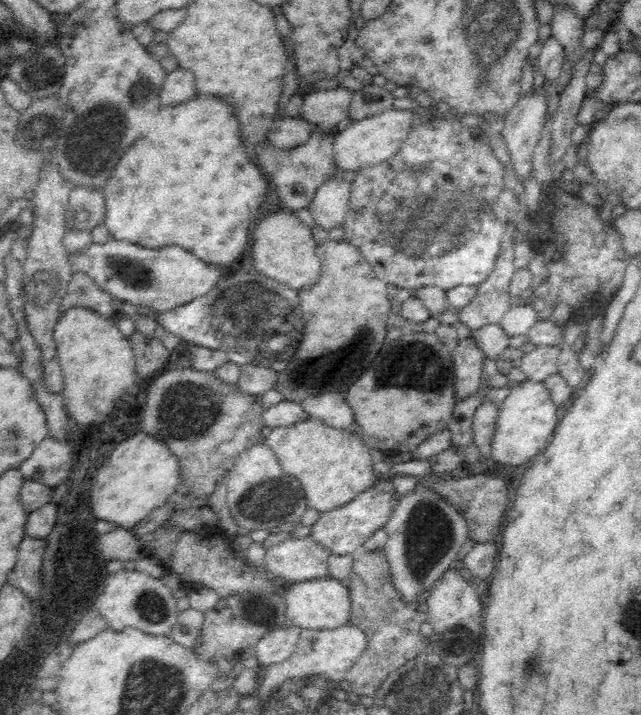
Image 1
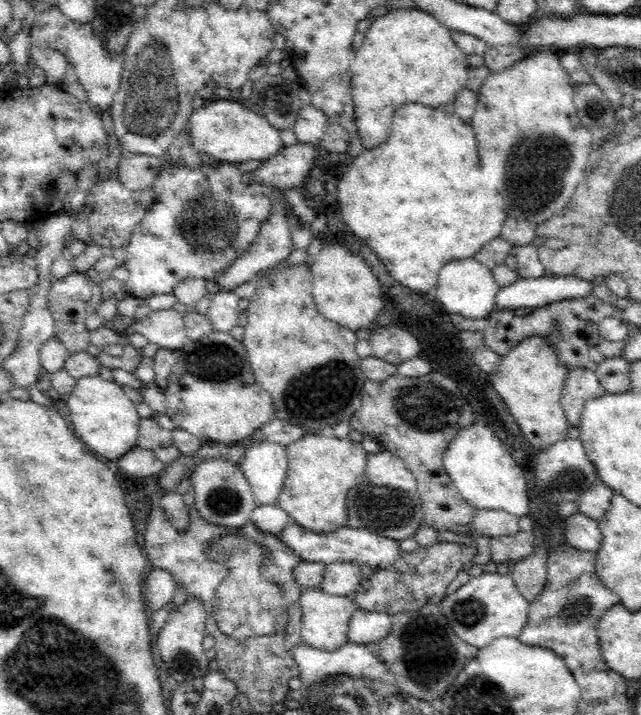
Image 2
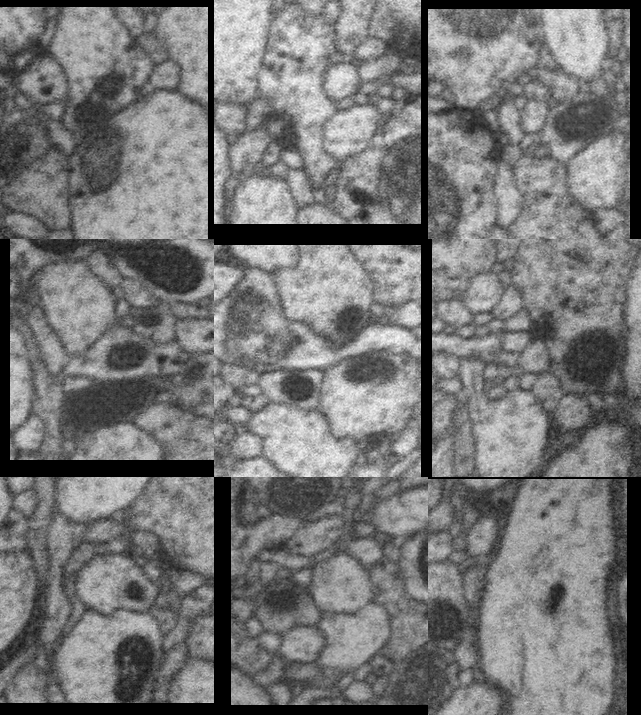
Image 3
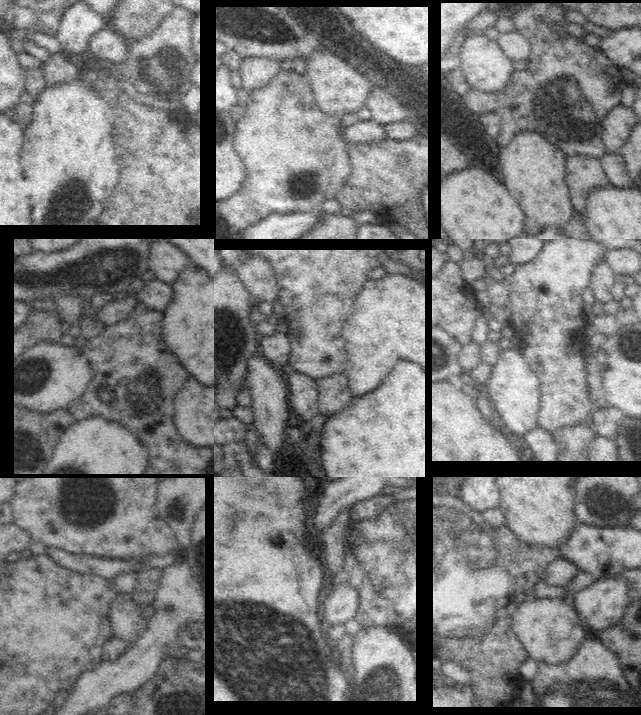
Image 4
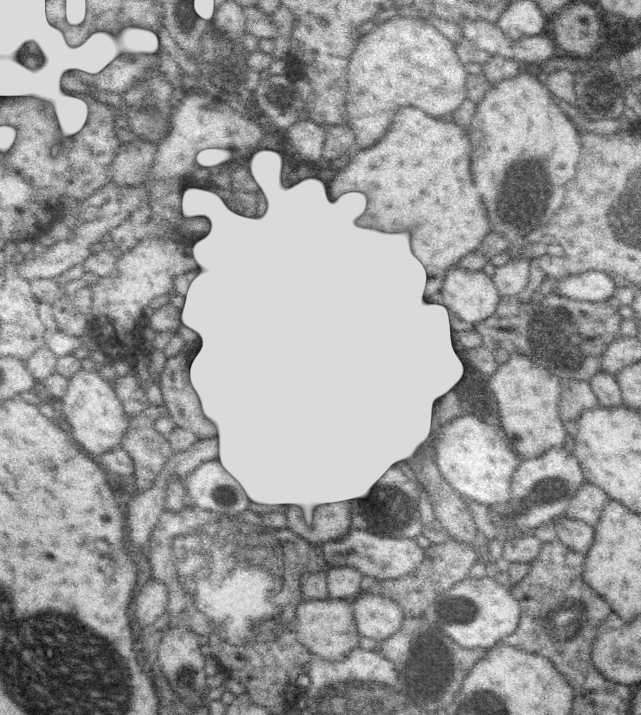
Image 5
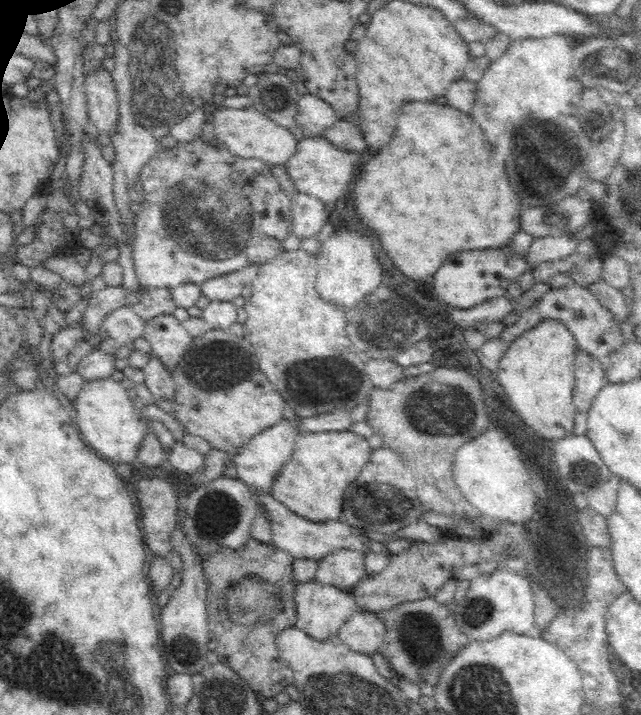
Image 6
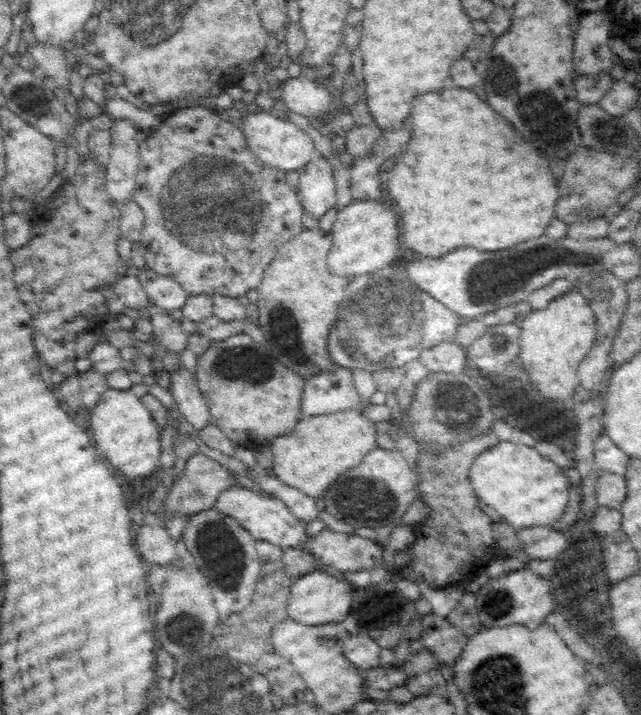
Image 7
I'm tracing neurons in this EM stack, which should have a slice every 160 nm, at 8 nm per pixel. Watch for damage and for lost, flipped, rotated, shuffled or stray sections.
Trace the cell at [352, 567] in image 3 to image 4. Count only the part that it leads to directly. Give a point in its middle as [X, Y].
[550, 631]

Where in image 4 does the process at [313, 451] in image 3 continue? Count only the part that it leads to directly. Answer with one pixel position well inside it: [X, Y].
[537, 497]

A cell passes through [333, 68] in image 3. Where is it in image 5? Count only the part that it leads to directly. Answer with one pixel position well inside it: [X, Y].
[309, 139]

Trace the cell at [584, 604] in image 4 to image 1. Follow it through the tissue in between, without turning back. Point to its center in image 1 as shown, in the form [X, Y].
[275, 648]

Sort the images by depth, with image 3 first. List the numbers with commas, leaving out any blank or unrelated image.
3, 7, 1, 6, 2, 5, 4

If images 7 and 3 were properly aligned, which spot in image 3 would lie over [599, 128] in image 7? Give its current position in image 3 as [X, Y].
[34, 135]

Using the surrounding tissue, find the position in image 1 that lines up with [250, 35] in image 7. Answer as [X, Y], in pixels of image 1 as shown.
[390, 35]

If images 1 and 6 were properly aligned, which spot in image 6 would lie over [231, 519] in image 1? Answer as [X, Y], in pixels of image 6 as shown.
[409, 519]

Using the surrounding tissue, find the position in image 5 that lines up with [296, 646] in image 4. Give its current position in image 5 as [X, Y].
[94, 661]

